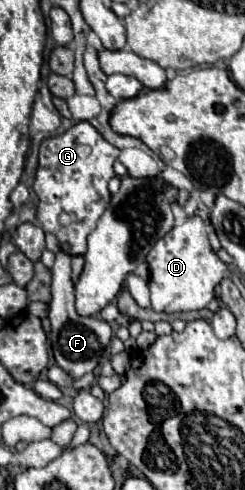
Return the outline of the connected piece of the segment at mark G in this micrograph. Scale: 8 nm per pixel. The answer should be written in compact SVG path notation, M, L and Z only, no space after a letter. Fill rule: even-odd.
M79 121L63 135L41 143L39 169L33 183L33 191L39 197L35 223L45 233L53 233L65 253L83 255L87 251L87 235L95 229L111 201L107 183L115 177L113 163L117 157L119 149L107 143L89 121Z

